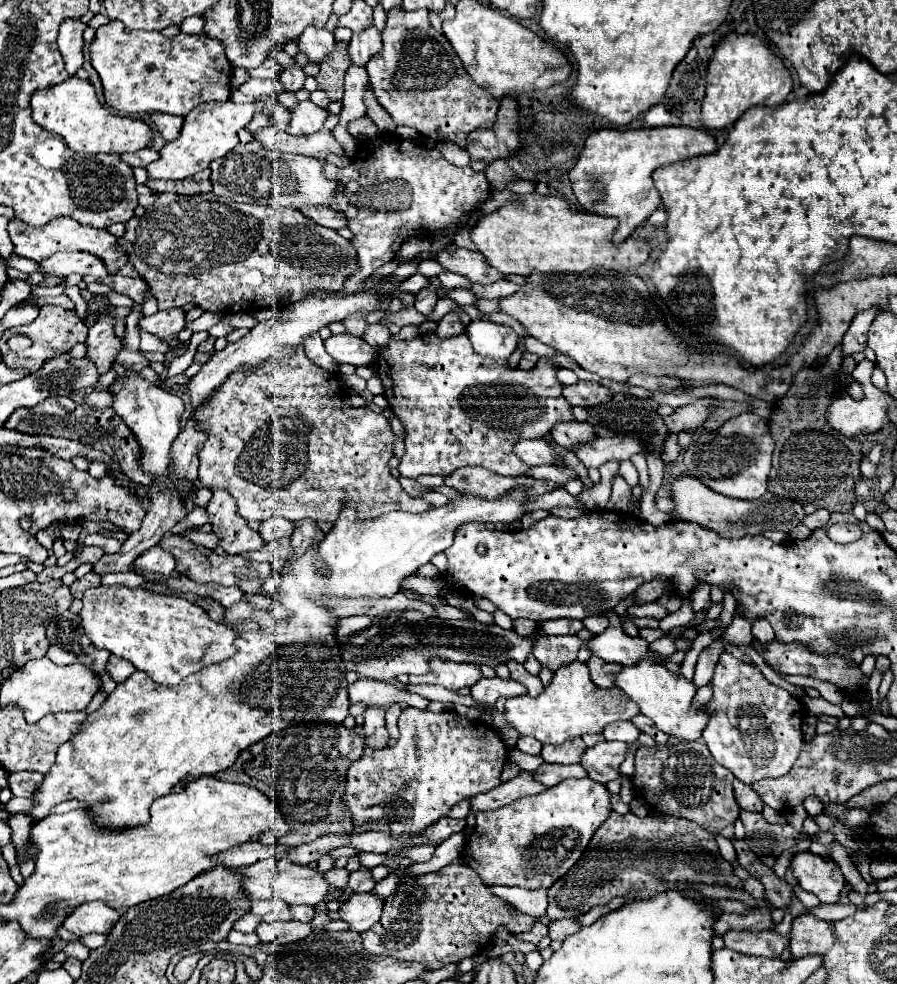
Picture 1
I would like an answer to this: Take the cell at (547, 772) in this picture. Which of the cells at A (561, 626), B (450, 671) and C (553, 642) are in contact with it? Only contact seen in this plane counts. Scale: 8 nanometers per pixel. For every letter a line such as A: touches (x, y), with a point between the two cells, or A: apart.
A: apart
B: apart
C: apart

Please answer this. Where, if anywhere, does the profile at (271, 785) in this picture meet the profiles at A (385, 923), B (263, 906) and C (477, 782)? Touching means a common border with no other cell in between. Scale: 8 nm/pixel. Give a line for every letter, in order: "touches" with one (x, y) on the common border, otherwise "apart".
A: apart
B: apart
C: touches (344, 790)

